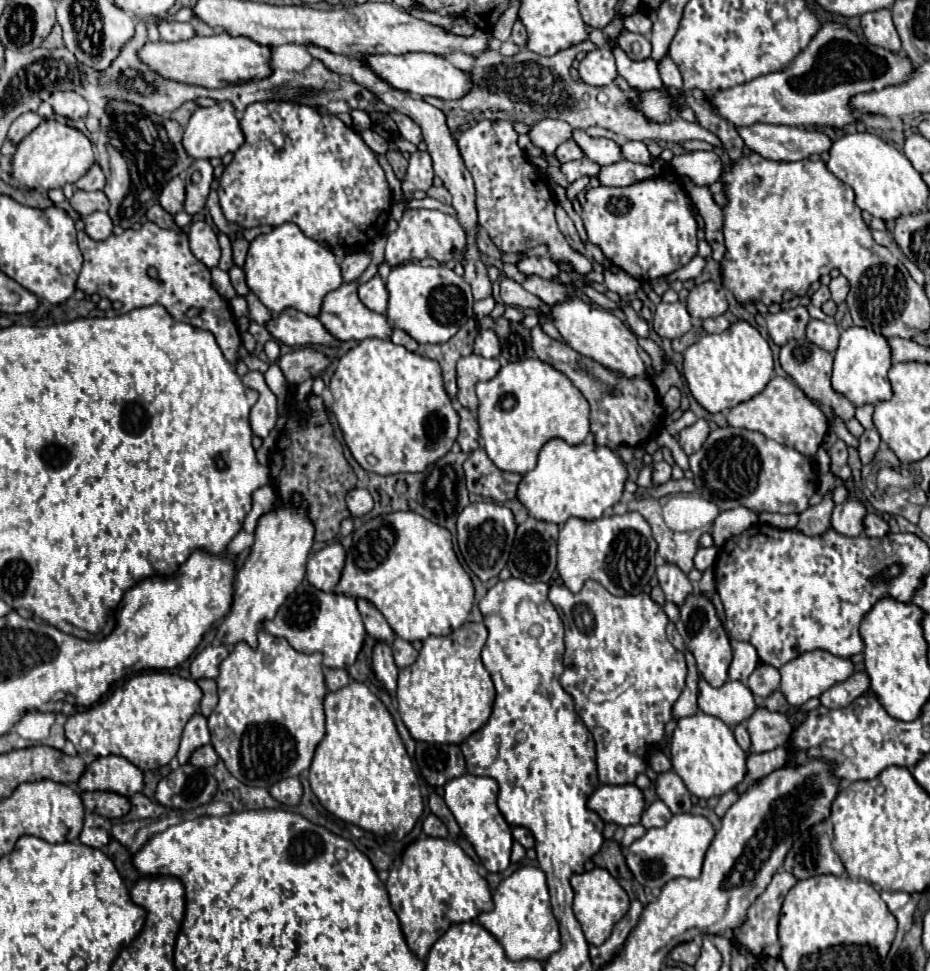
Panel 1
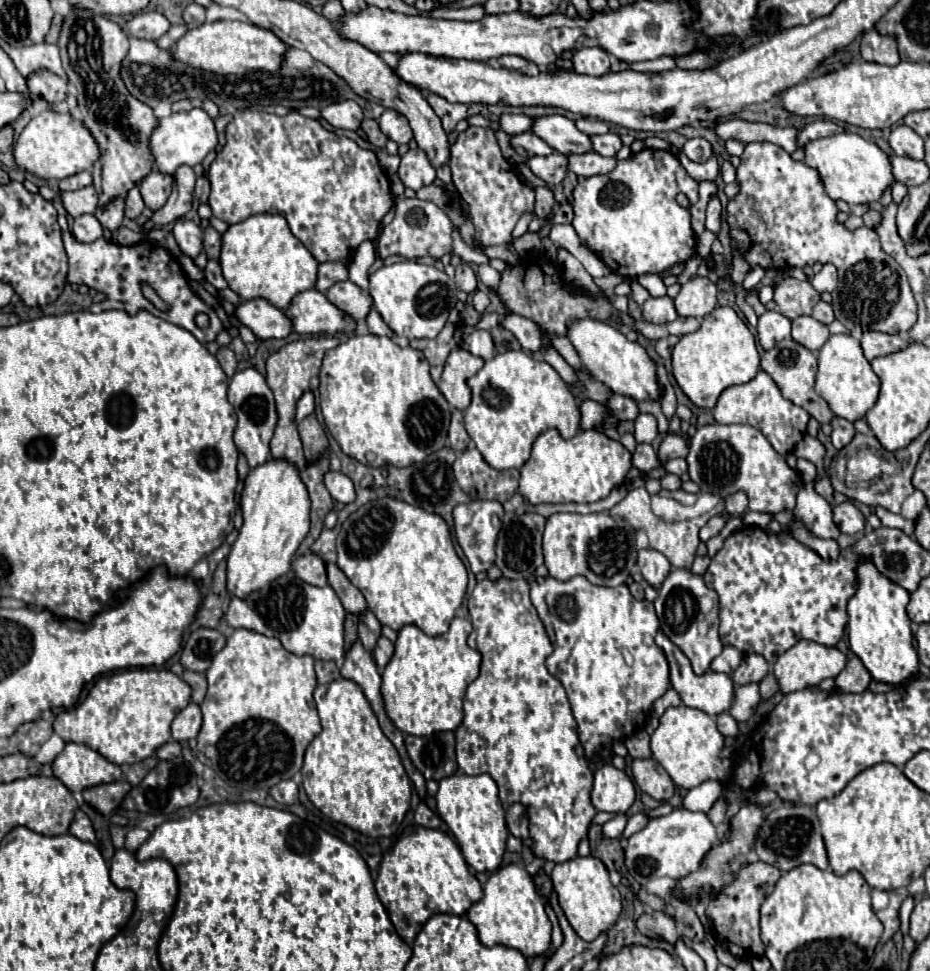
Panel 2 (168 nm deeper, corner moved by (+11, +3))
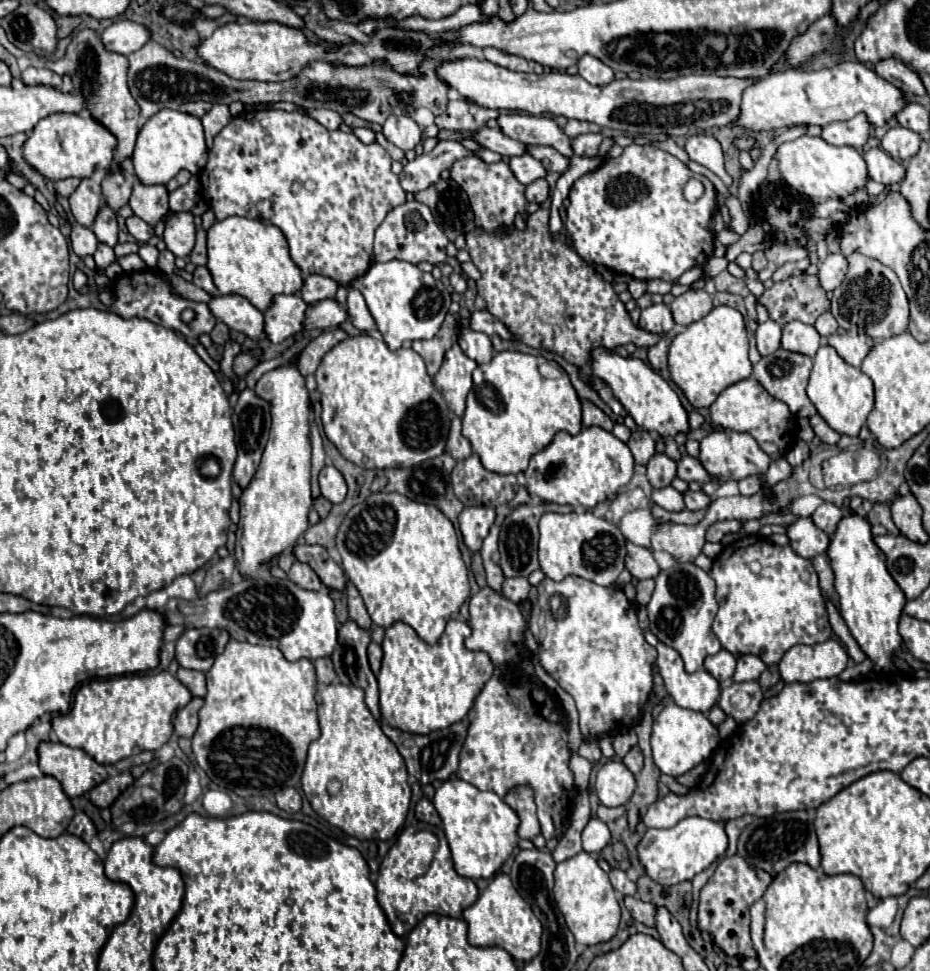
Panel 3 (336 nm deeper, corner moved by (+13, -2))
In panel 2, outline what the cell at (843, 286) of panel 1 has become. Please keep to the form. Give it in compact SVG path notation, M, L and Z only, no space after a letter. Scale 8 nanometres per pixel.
M825 263L823 269L821 269L819 273L815 273L811 285L813 285L819 293L823 293L823 291L833 291L833 289L837 287L837 269L835 269L835 265Z

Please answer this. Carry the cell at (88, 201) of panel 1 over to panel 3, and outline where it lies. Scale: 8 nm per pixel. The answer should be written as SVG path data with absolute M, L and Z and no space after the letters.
M97 169L89 178L81 180L75 194L69 196L69 206L75 220L83 226L91 226L103 199L101 195L101 181L106 169Z

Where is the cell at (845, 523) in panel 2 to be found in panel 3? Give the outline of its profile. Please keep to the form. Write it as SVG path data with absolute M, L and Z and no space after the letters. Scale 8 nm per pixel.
M825 502L825 504L821 504L821 506L813 512L811 518L813 518L813 522L815 522L825 534L833 536L835 530L837 530L839 520L841 520L843 516L845 516L845 514L843 514L843 510L841 510L839 506Z

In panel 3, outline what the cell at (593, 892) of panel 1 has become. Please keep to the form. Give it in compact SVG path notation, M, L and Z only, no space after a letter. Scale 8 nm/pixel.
M579 852L573 858L557 864L555 868L555 902L561 910L567 928L575 936L577 944L591 946L607 942L615 936L619 928L619 902L615 896L615 890L607 878L607 874L597 864L595 856L587 852Z

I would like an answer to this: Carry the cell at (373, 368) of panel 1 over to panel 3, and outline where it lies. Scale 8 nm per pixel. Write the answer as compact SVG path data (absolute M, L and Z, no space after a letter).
M369 334L353 336L323 356L315 378L321 392L323 430L349 462L361 468L409 468L445 452L451 410L435 390L423 358L415 350L399 348L391 352L383 340L375 340Z

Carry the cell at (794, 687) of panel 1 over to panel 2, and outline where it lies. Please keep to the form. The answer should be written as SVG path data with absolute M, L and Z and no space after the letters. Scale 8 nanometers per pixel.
M803 639L777 659L773 673L781 691L793 693L807 685L819 685L823 679L837 677L845 669L845 663L847 657L837 647Z

